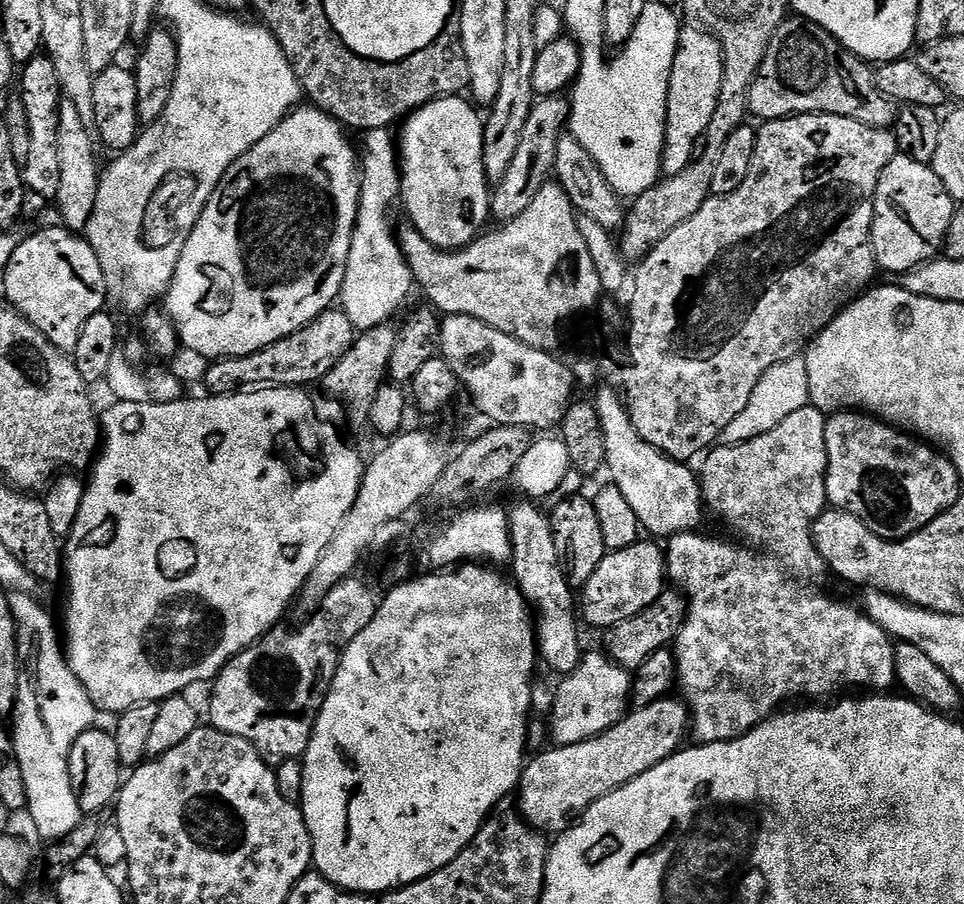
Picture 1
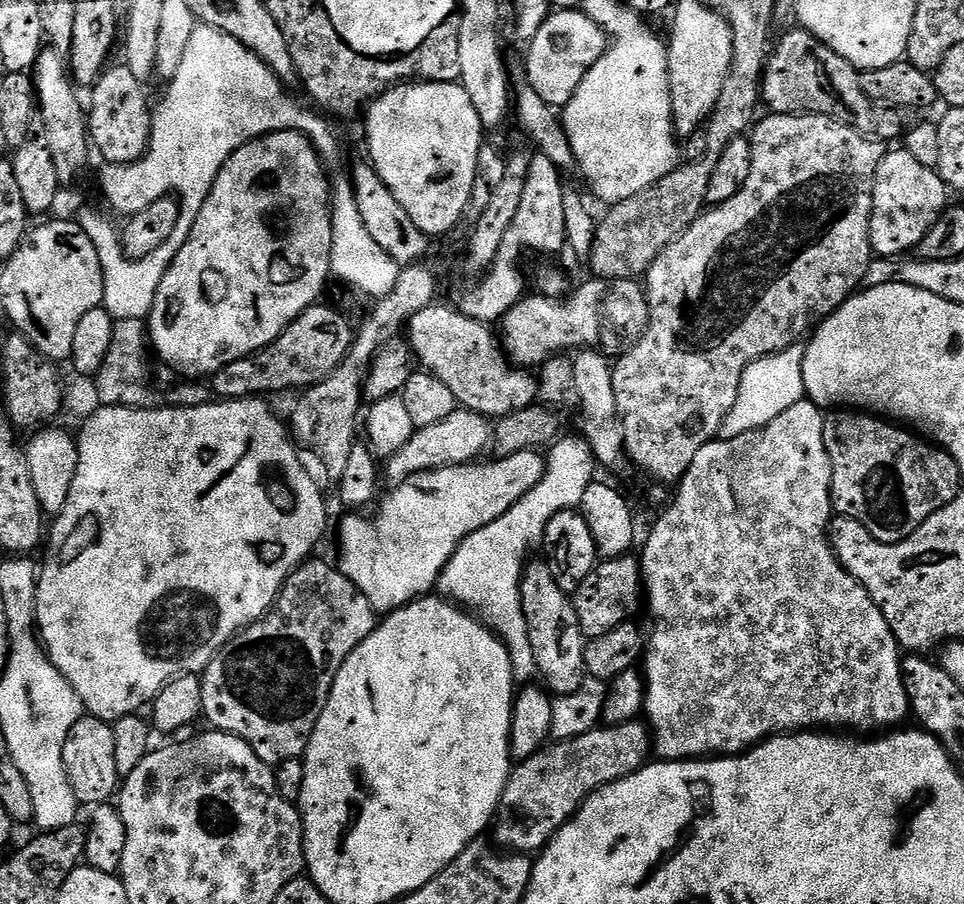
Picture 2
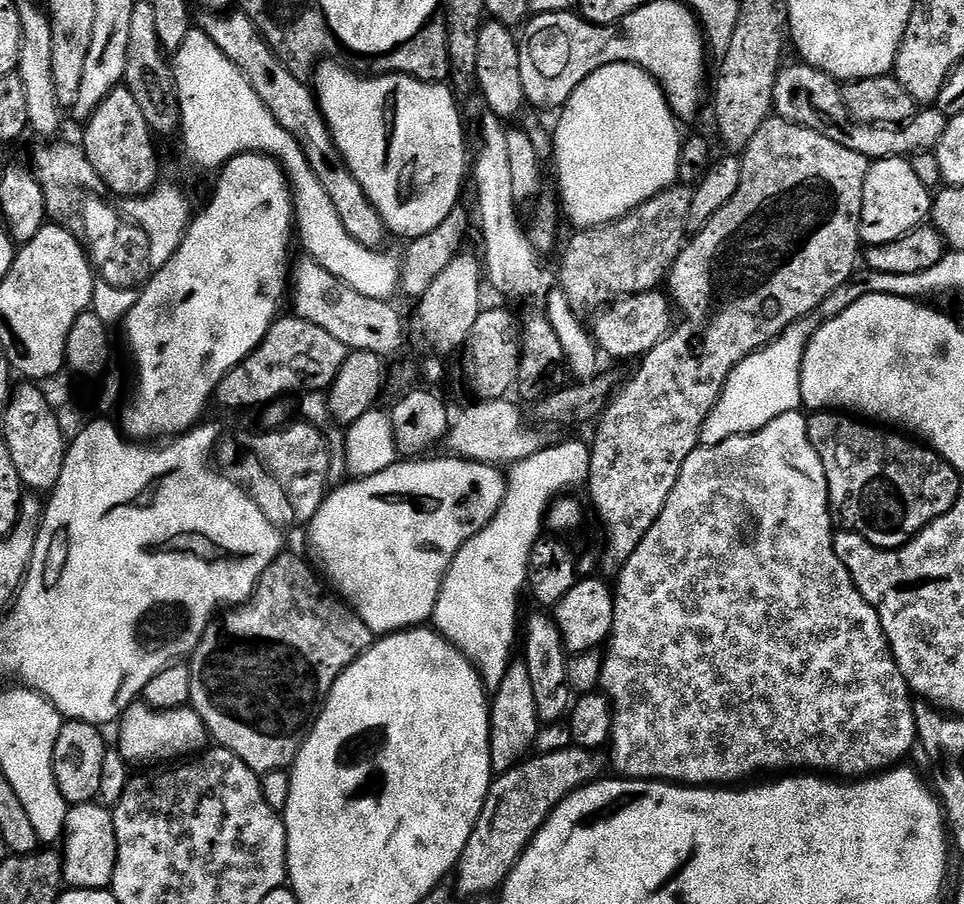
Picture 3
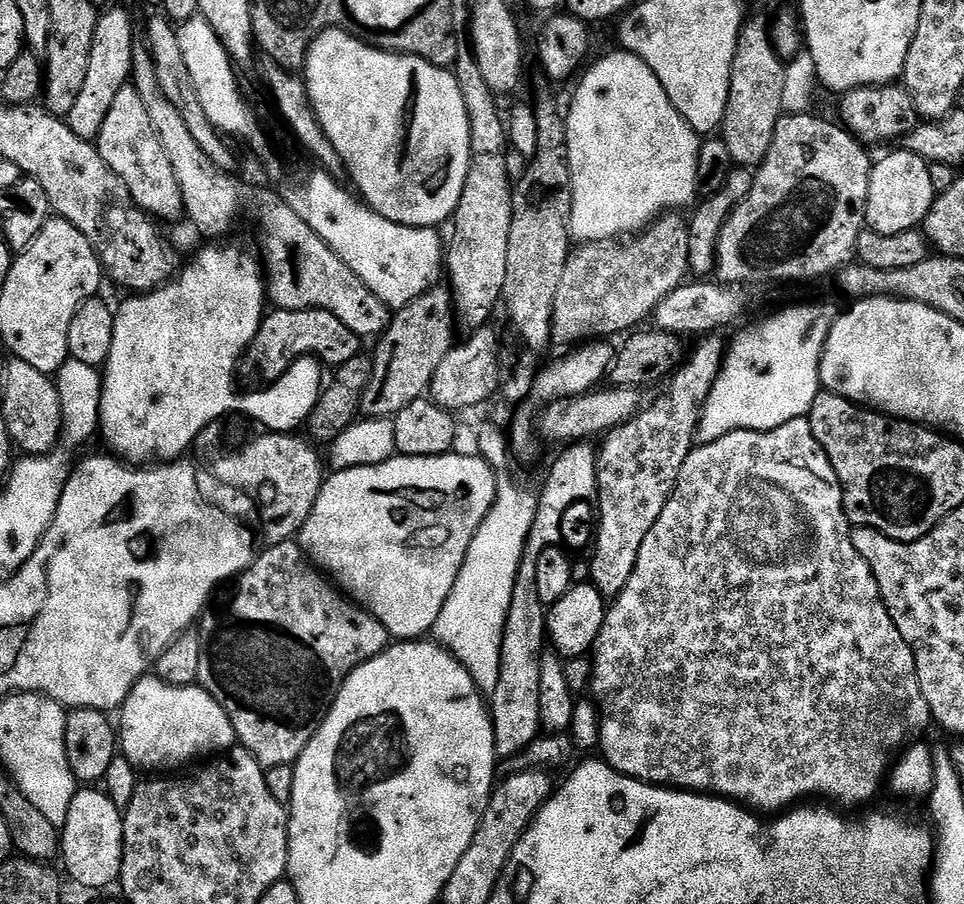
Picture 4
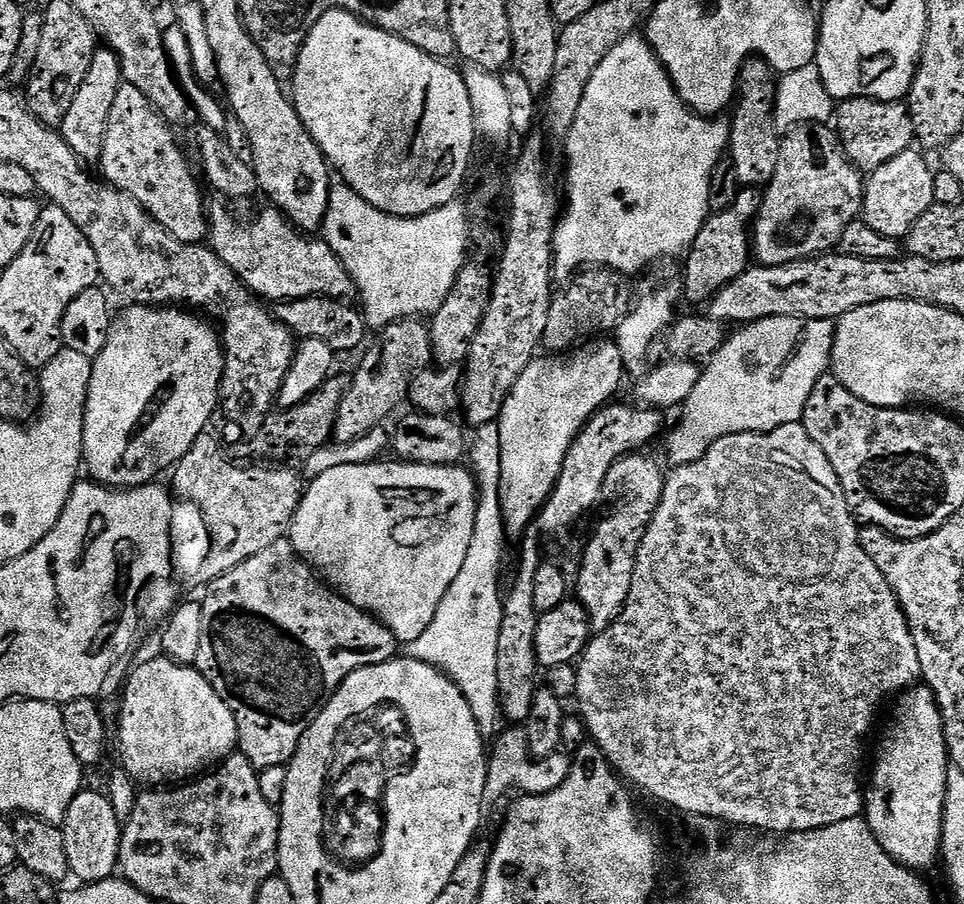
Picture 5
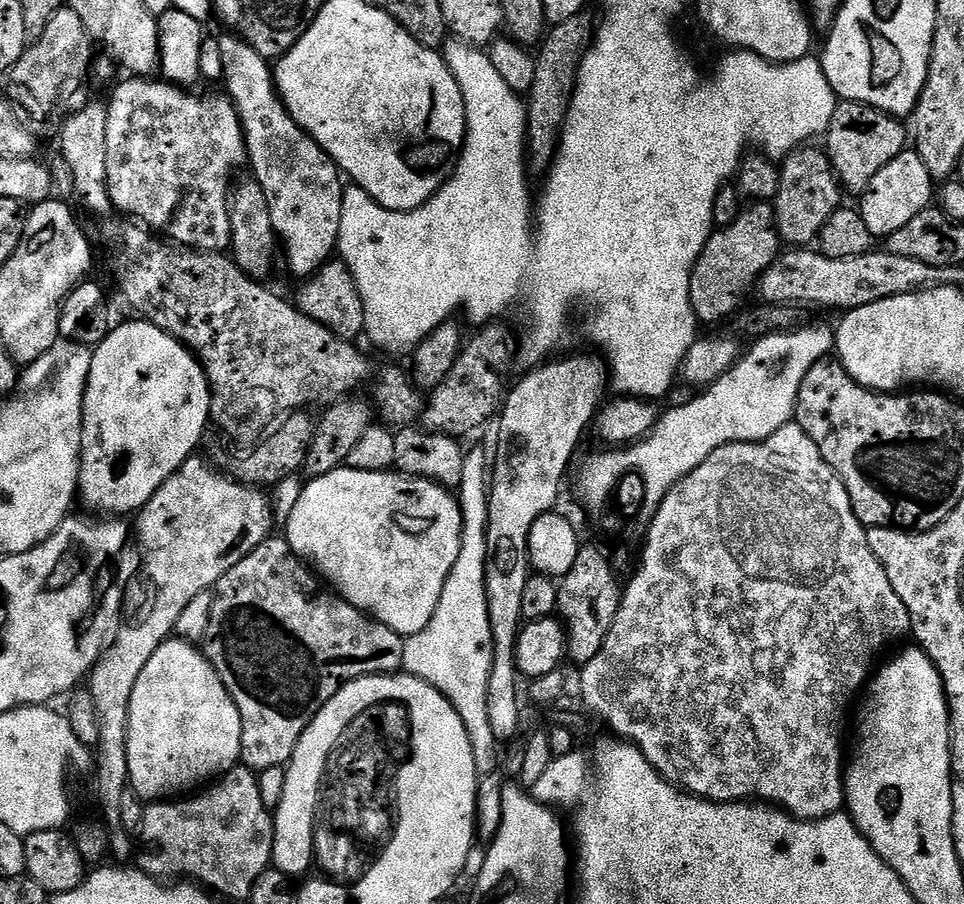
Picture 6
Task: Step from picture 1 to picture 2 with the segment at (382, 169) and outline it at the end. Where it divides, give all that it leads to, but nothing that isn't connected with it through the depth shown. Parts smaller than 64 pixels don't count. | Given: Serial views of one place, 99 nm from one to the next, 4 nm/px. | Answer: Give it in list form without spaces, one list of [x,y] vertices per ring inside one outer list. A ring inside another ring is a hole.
[[[353,181],[340,186],[340,216],[332,216],[332,270],[335,279],[345,280],[352,288],[357,288],[364,296],[379,298],[394,290],[400,268],[388,251],[374,238],[368,240],[369,231],[363,225],[360,208],[356,204]]]

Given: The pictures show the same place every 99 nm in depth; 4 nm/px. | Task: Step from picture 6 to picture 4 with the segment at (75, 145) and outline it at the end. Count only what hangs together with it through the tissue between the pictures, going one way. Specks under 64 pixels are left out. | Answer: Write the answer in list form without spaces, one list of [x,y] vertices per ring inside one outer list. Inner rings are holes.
[[[122,8],[105,12],[99,17],[95,28],[93,45],[90,48],[89,66],[86,80],[78,91],[78,98],[71,107],[66,123],[78,138],[95,141],[100,136],[102,122],[106,122],[106,114],[110,114],[110,106],[118,90],[129,87],[132,79],[132,63],[138,44],[134,42],[134,30],[129,14]]]

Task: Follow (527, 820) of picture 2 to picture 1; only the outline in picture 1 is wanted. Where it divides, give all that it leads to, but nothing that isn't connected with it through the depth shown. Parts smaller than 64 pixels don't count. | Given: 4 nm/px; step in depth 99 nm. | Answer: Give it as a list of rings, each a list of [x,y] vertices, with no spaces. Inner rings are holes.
[[[665,698],[654,702],[645,708],[632,708],[623,716],[610,730],[602,735],[590,738],[586,742],[574,742],[573,744],[561,744],[559,746],[548,746],[535,753],[536,757],[525,763],[518,785],[518,796],[520,792],[519,815],[523,816],[526,823],[537,830],[544,830],[547,824],[552,824],[553,833],[559,834],[571,828],[574,821],[584,815],[584,811],[598,798],[626,786],[634,778],[646,774],[654,766],[666,762],[673,754],[681,751],[686,740],[686,731],[690,713],[679,699]]]

